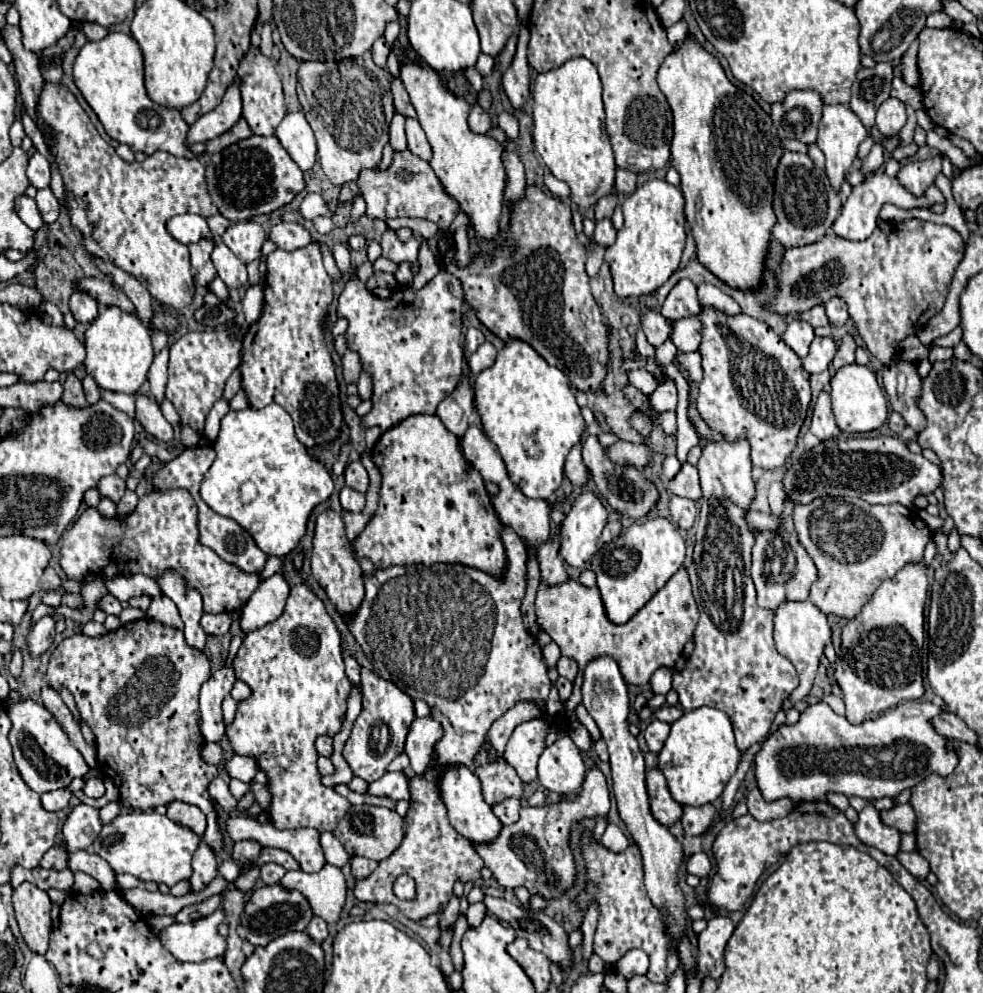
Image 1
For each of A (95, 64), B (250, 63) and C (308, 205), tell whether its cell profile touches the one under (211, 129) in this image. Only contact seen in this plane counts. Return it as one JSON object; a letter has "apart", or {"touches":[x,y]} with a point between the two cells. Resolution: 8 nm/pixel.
{"A":{"touches":[185,138]},"B":{"touches":[240,96]},"C":"apart"}

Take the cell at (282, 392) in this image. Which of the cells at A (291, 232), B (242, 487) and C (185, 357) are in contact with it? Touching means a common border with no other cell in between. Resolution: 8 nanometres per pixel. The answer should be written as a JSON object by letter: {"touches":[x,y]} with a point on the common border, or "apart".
{"A":{"touches":[296,249]},"B":{"touches":[288,415]},"C":{"touches":[240,355]}}

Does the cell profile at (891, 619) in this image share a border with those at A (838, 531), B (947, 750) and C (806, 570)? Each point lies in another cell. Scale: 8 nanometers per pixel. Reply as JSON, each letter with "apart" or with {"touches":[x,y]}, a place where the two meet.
{"A":{"touches":[879,585]},"B":{"touches":[878,715]},"C":"apart"}

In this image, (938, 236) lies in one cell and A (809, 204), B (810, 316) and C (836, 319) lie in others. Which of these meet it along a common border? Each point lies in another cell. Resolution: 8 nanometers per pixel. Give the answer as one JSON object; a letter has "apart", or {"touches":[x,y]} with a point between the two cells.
{"A":{"touches":[809,243]},"B":{"touches":[810,308]},"C":{"touches":[843,300]}}

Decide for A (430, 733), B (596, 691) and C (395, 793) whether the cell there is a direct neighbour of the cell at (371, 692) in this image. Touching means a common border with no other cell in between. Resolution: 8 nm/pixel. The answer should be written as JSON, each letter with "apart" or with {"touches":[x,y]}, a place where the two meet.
{"A":{"touches":[407,733]},"B":"apart","C":{"touches":[378,778]}}

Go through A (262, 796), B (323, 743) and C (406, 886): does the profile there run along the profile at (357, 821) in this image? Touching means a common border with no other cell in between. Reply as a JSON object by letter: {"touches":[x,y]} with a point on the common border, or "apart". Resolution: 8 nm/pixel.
{"A":"apart","B":"apart","C":"apart"}

